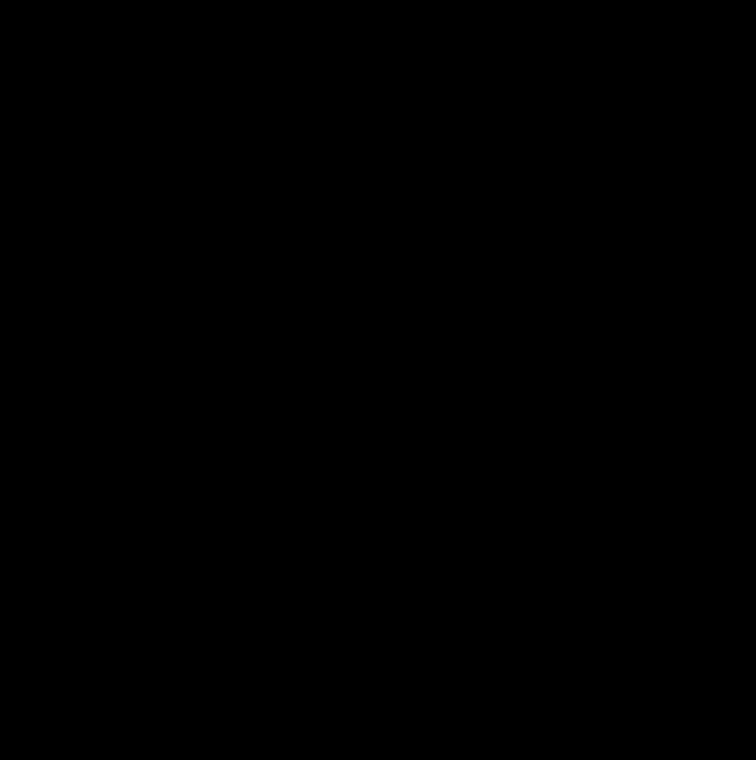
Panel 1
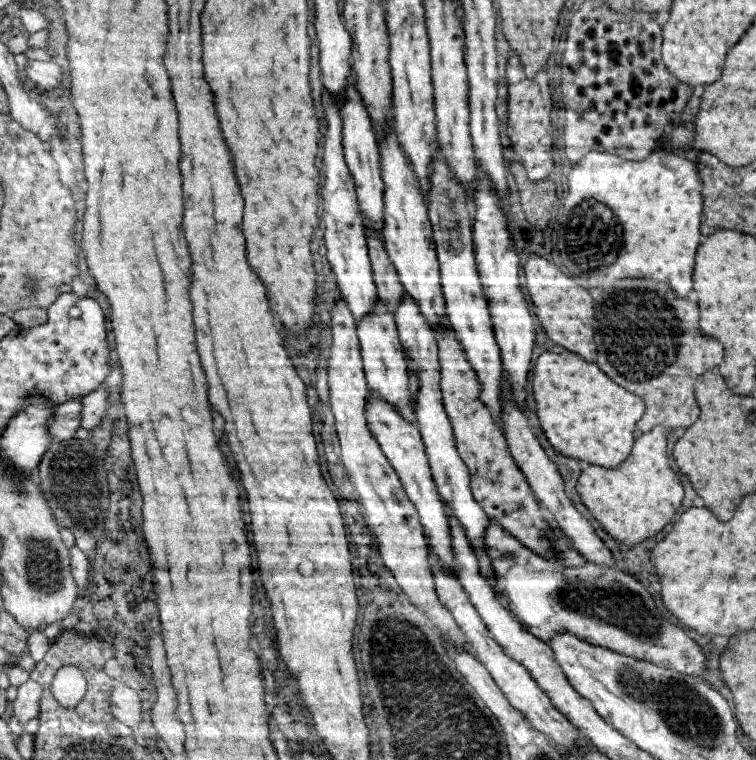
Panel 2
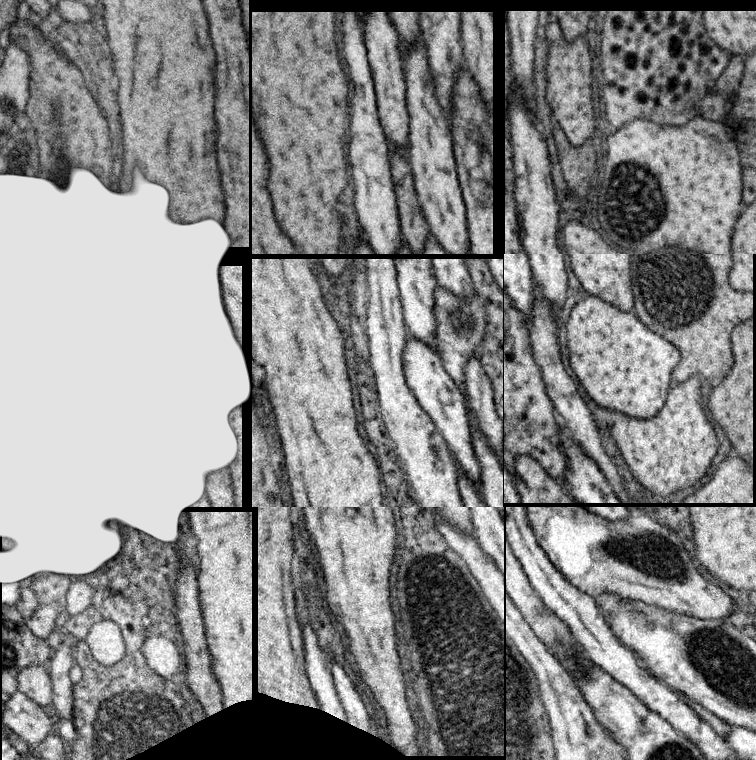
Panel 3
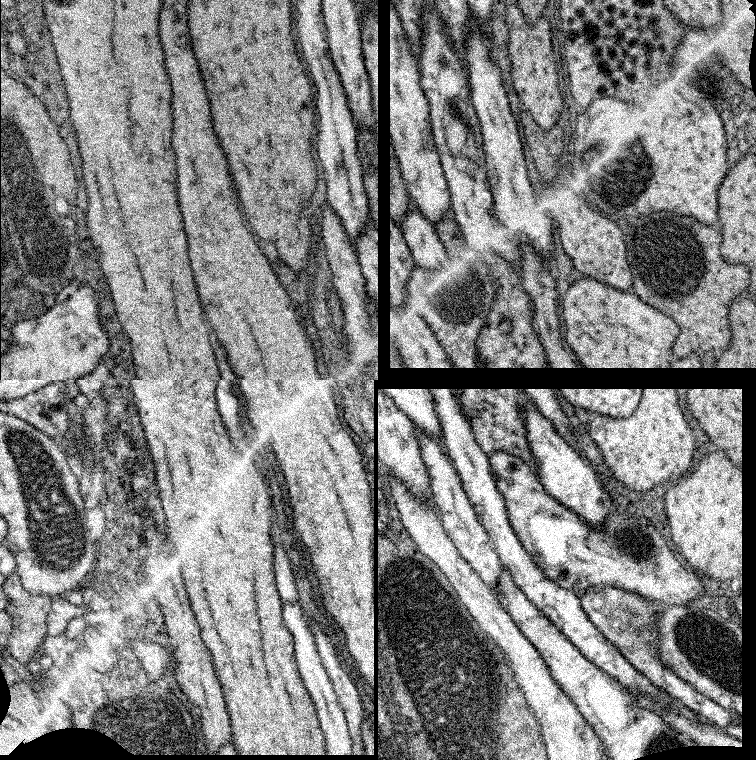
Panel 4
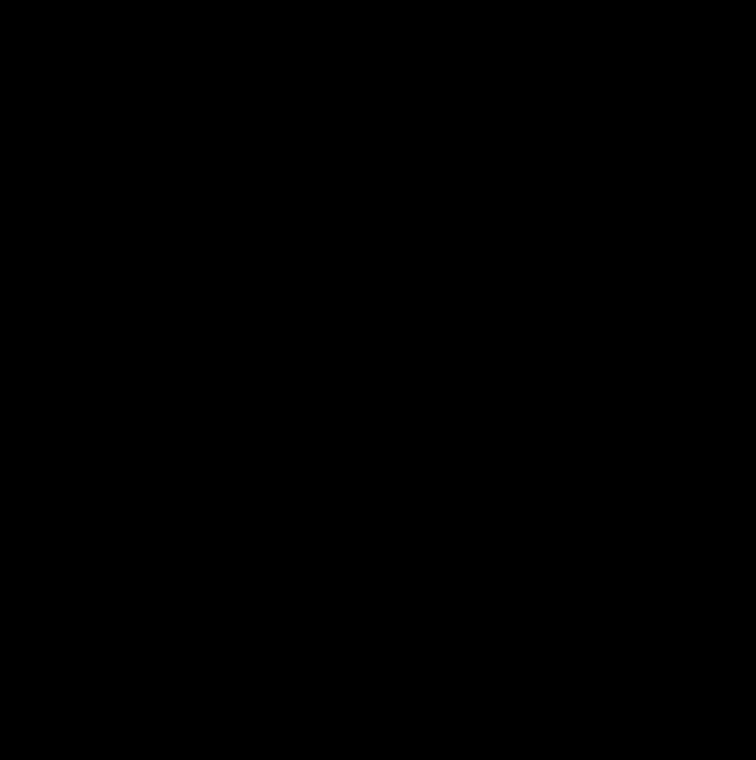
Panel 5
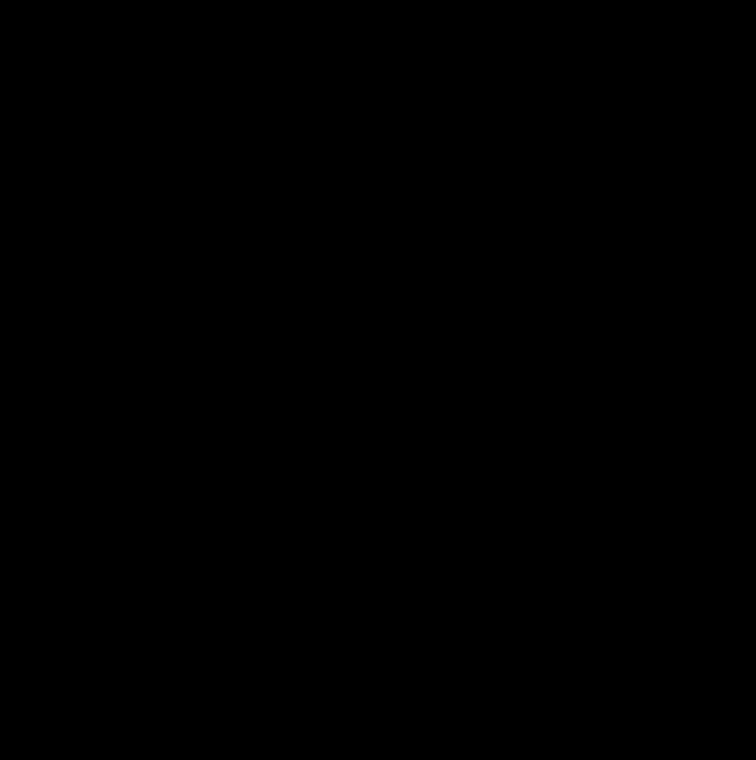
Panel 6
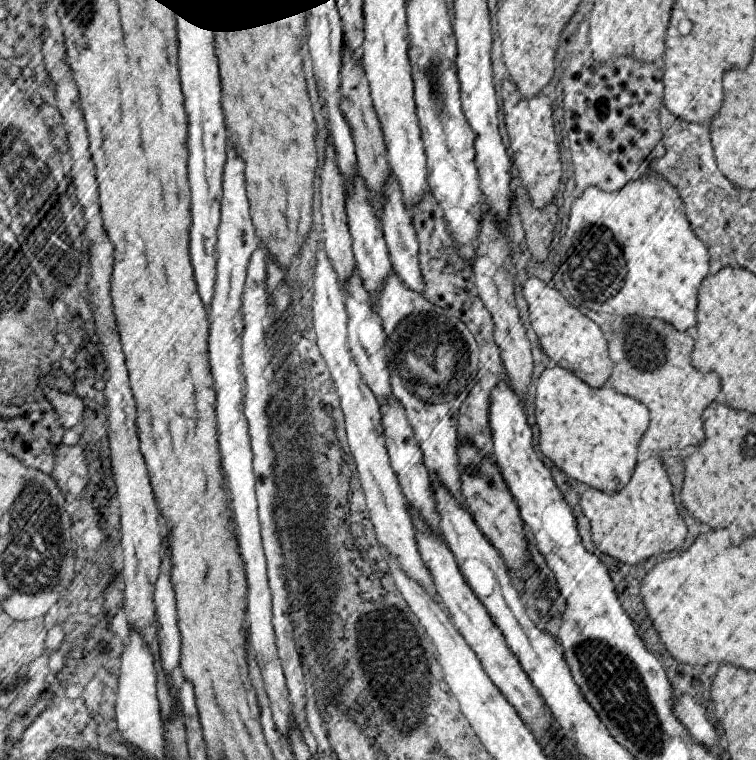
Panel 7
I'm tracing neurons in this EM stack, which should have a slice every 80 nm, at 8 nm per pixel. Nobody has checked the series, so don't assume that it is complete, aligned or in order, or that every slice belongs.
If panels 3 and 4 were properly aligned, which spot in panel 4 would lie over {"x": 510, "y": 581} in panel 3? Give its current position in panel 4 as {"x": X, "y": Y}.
{"x": 491, "y": 579}

